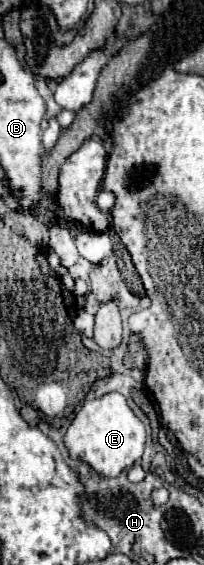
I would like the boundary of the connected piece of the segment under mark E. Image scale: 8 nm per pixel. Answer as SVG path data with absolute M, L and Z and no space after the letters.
M108 393L104 397L84 401L64 435L64 445L70 457L84 461L98 475L106 477L118 477L124 469L132 467L144 453L144 441L144 423L132 413L122 393Z

